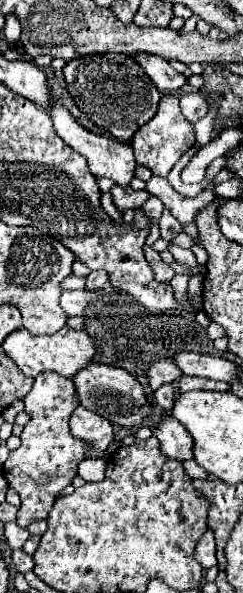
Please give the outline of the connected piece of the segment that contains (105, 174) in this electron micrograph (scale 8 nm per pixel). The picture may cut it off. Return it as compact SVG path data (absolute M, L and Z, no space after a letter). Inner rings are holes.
M53 100L49 104L49 116L53 120L53 126L57 130L57 134L79 154L83 154L87 158L87 164L89 164L89 170L93 172L93 176L97 178L111 178L115 180L117 184L121 186L127 186L135 174L135 156L133 156L133 148L119 142L119 140L113 140L111 136L101 136L101 134L93 134L89 132L87 128L83 128L75 118L73 114L59 102L59 100Z

